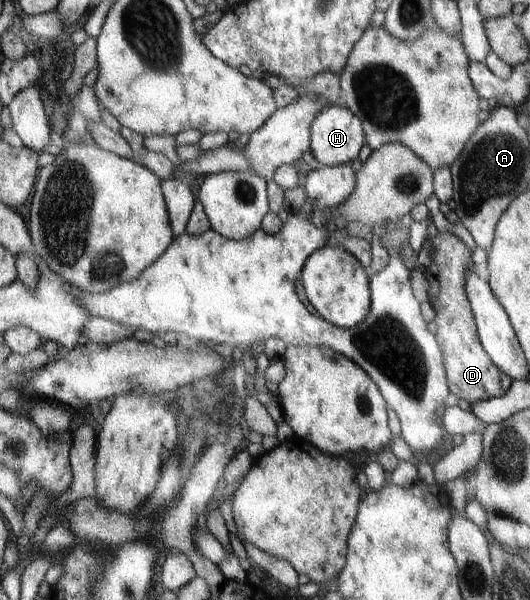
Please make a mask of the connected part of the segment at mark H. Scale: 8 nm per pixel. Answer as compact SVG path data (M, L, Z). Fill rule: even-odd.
M328 104L312 125L311 150L316 160L326 167L354 162L364 144L367 144L367 132L363 122L347 106Z

